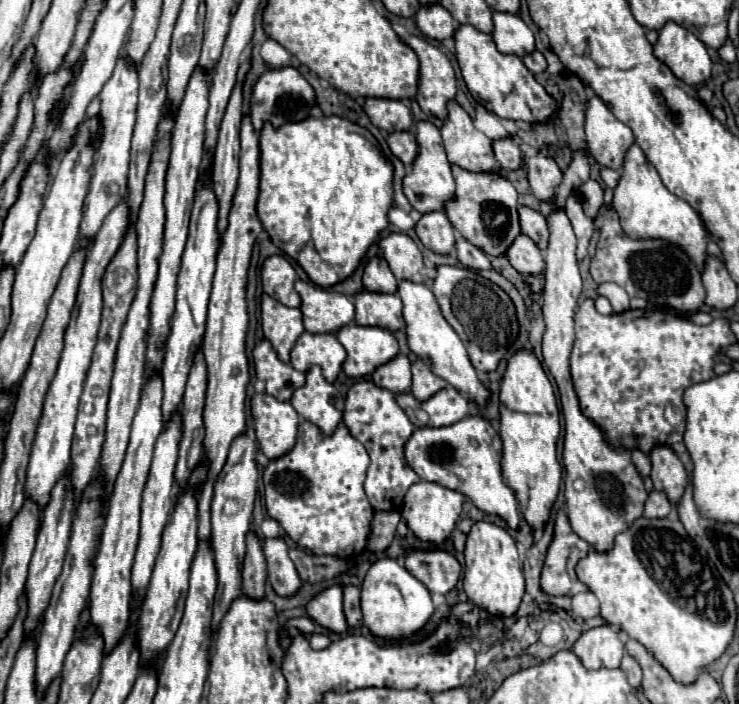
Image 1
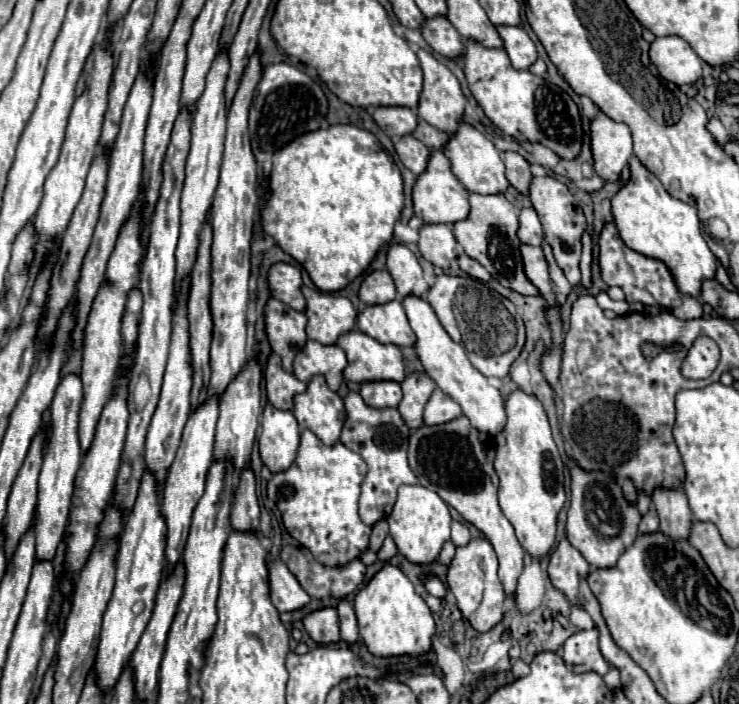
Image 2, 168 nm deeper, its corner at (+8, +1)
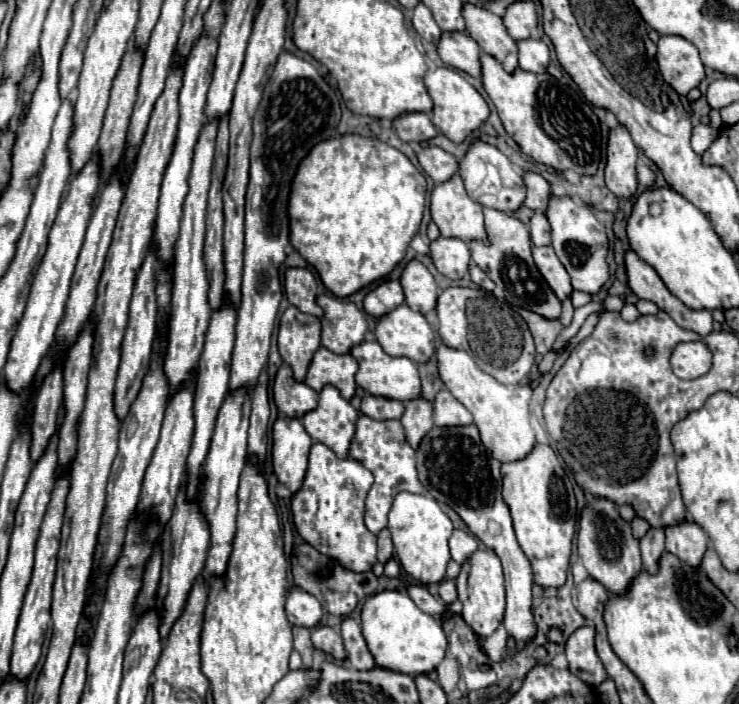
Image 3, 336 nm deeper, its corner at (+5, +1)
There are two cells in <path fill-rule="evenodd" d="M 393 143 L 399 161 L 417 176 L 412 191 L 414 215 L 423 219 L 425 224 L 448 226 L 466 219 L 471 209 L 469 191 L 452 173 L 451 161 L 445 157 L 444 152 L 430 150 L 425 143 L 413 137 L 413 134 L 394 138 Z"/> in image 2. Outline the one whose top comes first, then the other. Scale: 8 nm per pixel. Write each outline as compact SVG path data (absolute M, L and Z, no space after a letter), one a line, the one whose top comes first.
M413 134L394 138L393 143L395 145L395 153L400 158L399 161L409 171L412 171L416 176L420 176L420 174L426 171L431 150L425 143L413 137Z
M431 150L431 156L426 171L417 176L412 191L414 215L423 219L425 224L451 226L468 217L470 213L469 191L460 184L452 173L451 161L444 152Z

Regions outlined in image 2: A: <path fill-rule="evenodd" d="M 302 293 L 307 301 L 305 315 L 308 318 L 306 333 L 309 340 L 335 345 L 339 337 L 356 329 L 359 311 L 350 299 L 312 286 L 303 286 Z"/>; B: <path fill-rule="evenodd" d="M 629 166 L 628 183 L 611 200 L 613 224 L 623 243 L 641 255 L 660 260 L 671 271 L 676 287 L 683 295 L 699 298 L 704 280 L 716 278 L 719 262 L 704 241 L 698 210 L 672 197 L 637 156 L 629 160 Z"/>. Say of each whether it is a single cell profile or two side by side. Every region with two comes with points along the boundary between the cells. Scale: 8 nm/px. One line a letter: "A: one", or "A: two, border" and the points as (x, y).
A: one
B: one

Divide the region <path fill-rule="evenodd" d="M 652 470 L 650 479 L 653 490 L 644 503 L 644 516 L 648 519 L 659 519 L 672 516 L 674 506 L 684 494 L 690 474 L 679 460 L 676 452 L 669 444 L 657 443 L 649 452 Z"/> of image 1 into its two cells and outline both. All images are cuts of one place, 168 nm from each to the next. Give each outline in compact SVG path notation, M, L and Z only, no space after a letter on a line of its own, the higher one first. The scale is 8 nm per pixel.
M657 443L650 449L649 458L652 462L650 479L653 482L653 489L665 492L675 506L684 494L690 474L686 473L682 461L669 444Z
M653 489L648 494L648 499L644 503L644 516L648 519L659 519L672 516L674 505L670 502L665 492Z

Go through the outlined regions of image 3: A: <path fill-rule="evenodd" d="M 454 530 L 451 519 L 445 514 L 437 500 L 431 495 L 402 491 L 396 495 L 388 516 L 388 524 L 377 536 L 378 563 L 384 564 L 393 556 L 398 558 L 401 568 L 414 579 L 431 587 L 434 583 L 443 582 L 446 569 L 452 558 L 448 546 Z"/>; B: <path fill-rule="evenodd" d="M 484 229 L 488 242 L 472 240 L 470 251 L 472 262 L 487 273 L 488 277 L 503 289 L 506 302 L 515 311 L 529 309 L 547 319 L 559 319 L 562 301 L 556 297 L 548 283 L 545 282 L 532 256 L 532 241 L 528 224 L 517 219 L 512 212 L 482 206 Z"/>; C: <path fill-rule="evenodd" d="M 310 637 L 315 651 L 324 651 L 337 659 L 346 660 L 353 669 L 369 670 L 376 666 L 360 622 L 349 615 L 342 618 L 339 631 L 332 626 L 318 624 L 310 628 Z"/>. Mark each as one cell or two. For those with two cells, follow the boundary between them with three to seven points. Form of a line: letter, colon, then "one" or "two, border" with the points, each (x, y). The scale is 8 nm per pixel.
A: two, border (386, 527), (390, 533), (395, 555)
B: one
C: two, border (339, 631), (343, 645), (346, 659)

